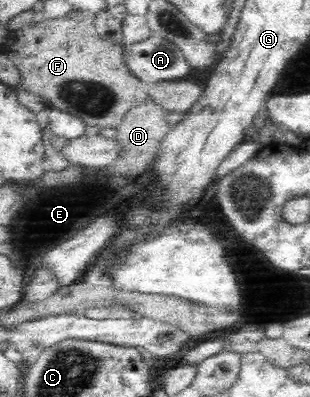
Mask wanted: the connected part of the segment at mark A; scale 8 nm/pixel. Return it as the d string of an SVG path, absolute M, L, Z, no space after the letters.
M156 33L138 42L122 45L130 72L144 84L177 81L190 74L190 65L180 47Z

